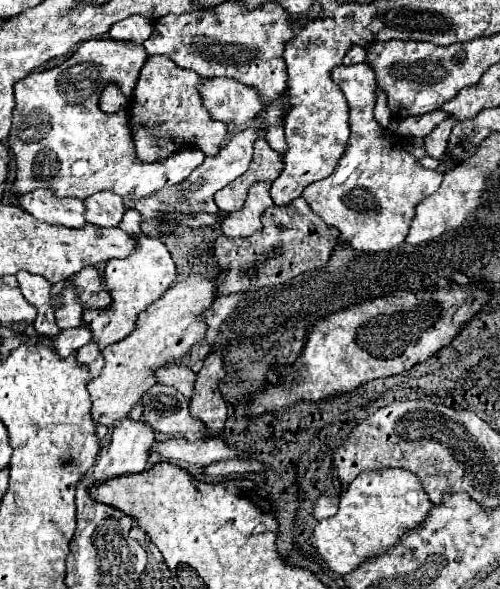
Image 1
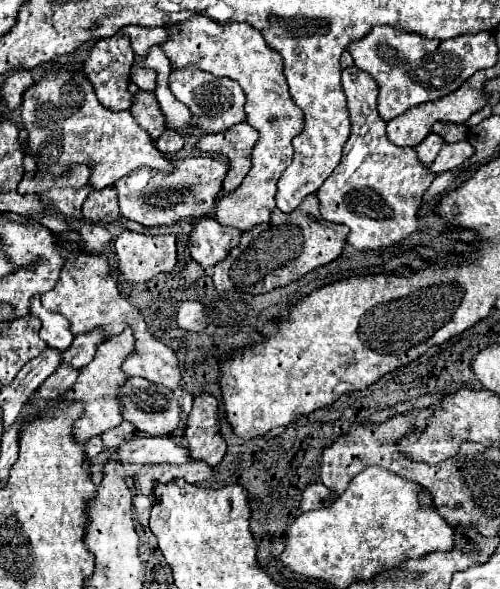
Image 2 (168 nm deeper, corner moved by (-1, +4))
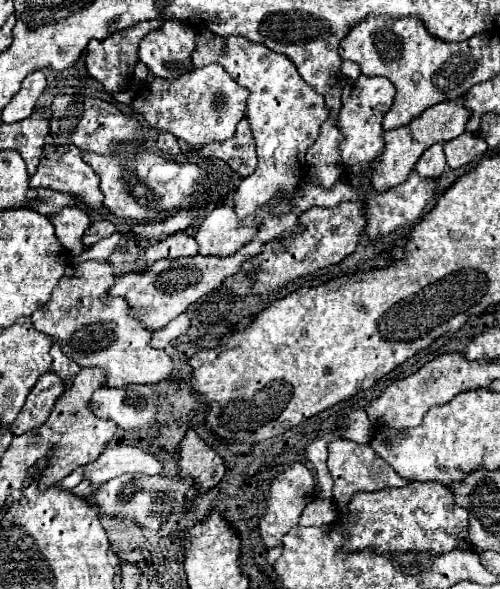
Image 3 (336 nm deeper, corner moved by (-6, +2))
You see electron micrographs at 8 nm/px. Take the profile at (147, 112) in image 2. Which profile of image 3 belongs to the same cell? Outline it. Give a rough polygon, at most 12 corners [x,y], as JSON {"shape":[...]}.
{"shape":[[160,132],[156,146],[164,154],[180,152],[178,140],[170,132]]}

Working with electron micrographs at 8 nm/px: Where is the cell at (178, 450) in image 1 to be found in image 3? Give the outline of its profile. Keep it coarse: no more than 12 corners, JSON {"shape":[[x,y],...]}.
{"shape":[[138,446],[106,448],[84,468],[104,484],[126,472],[160,474],[164,462]]}

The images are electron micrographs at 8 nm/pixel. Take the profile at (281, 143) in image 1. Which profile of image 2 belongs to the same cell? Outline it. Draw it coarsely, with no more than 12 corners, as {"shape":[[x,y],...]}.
{"shape":[[251,26],[167,28],[171,66],[239,82],[259,132],[253,166],[219,200],[223,226],[271,222],[303,112],[283,60]]}

